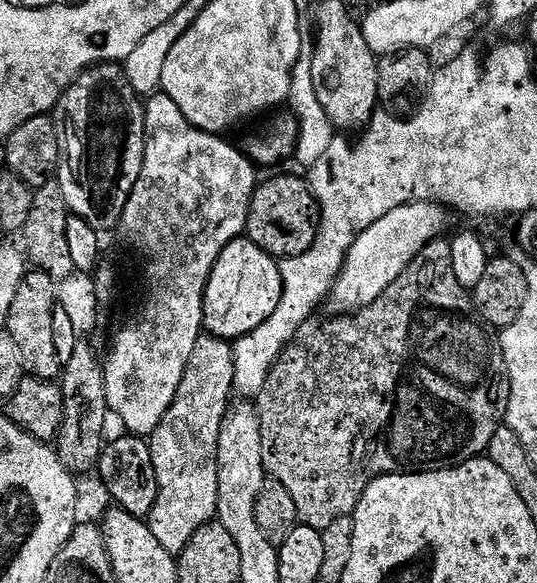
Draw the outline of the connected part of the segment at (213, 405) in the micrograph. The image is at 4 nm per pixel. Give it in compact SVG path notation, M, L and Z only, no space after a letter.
M198 338L196 348L192 348L192 356L188 356L176 398L148 438L158 489L148 525L152 536L160 540L169 554L181 554L188 540L192 540L192 536L196 536L204 524L215 521L218 512L218 460L215 443L218 441L222 421L227 416L226 404L233 390L233 345L224 338Z

